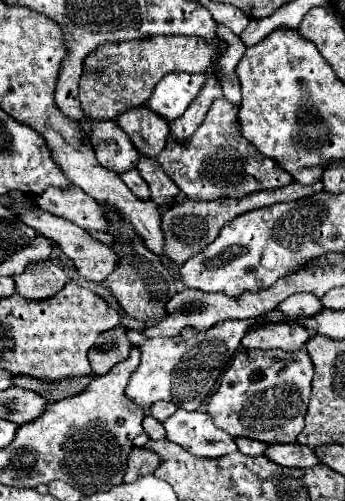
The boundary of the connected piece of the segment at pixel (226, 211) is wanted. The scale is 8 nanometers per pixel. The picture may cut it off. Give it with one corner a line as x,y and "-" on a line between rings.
291,182
283,188
275,188
275,192
253,192
247,194
239,200
213,200
213,202
195,202
195,200
185,200
185,202
177,202
177,206
171,206
169,210
161,212
161,230
165,236
165,246
163,246
163,256
165,260
181,266
185,264
191,256
199,254
207,244
211,244
217,234
221,232
223,224
233,220
235,216
255,210
255,208
263,208
263,206
271,206
277,202
291,202
291,200
299,200
305,196
311,196
315,192
323,190
323,182
315,182
311,186
303,186
299,182

